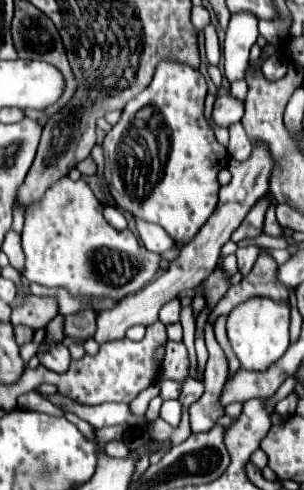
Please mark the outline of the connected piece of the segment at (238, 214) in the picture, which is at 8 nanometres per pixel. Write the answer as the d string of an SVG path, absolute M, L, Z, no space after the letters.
M253 143L253 151L249 155L249 159L245 161L229 161L227 167L233 175L231 183L219 189L219 203L215 213L211 215L211 219L201 227L199 235L195 235L195 239L191 239L191 243L187 243L185 247L181 247L181 255L171 261L169 269L159 275L157 279L153 279L147 287L143 287L141 291L137 291L135 295L129 295L125 299L121 299L121 303L113 309L107 311L99 311L97 317L97 331L95 331L95 341L97 343L105 343L111 339L123 339L125 331L133 325L153 325L159 317L159 309L171 301L173 297L177 297L181 291L185 289L195 289L203 279L207 279L221 255L221 247L229 241L231 233L241 225L241 221L247 217L247 213L251 211L251 207L265 195L267 187L267 179L271 177L273 171L273 159L271 159L271 151L267 151L265 143Z

